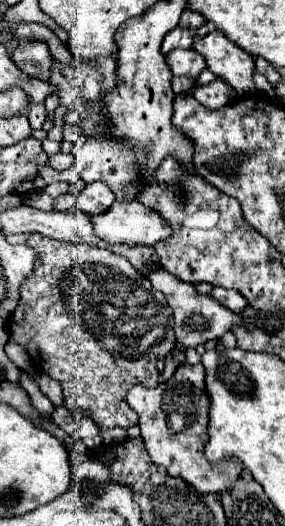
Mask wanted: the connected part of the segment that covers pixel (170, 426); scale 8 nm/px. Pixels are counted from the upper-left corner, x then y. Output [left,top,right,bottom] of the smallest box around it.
[124,364,242,492]

